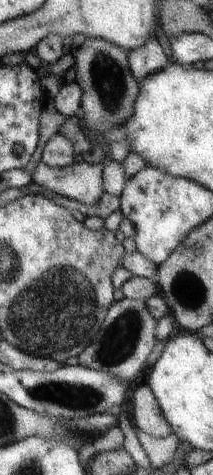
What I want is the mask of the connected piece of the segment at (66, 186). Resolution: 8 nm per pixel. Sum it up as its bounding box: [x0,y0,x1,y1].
[31,160,103,206]

